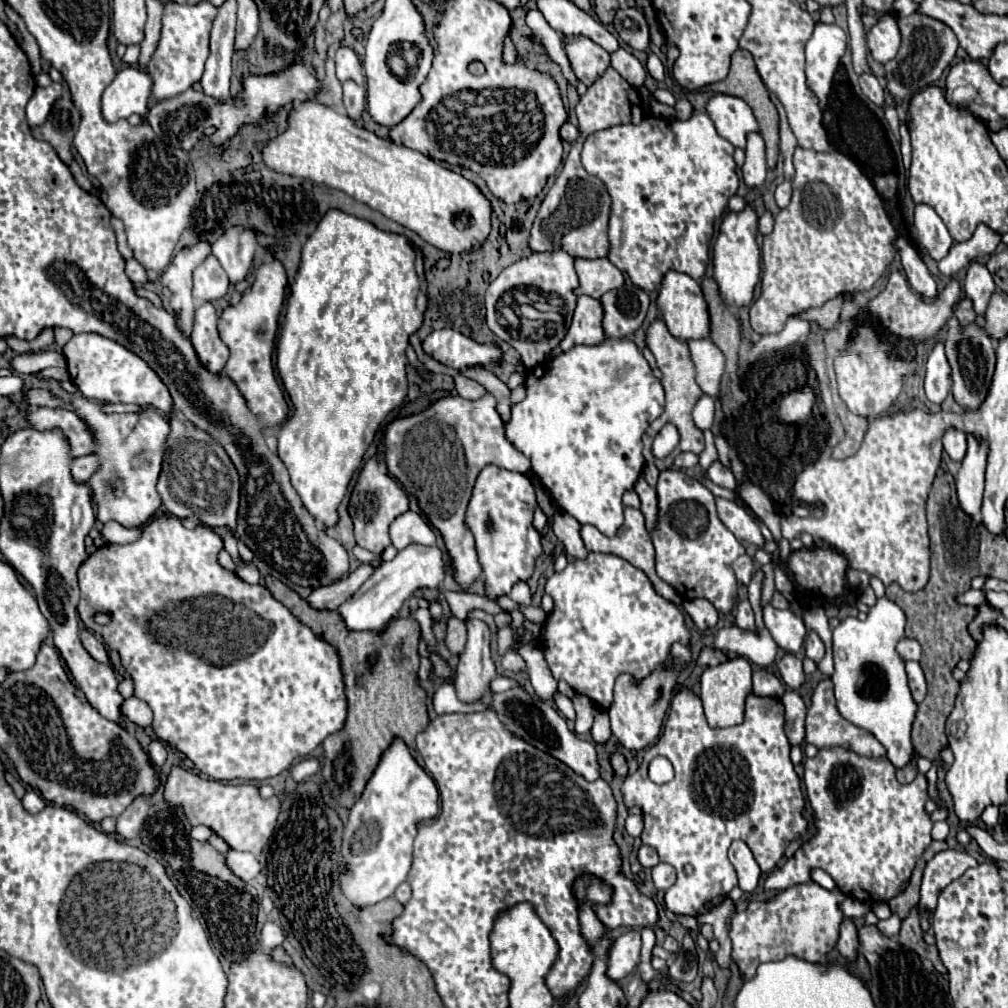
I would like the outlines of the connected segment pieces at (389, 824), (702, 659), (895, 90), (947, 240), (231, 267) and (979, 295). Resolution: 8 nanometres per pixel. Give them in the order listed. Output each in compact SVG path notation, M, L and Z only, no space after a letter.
M393 738L383 752L361 798L351 808L343 834L345 872L341 874L343 894L359 908L377 904L393 896L395 888L407 880L413 860L413 840L417 824L431 820L439 812L439 792L435 780L417 764L407 744Z
M705 646L705 648L701 650L701 654L699 654L699 658L697 658L695 662L697 662L699 666L717 666L717 664L723 662L723 660L725 660L725 654L723 654L723 652Z
M919 12L899 18L899 30L901 30L903 42L901 42L899 54L889 64L885 64L885 78L887 78L887 88L895 96L897 104L903 104L913 94L933 84L943 74L943 70L951 66L959 44L957 44L955 32L947 24L941 24L939 20L933 20L931 16L925 16Z
M929 204L915 206L915 230L919 236L919 244L931 254L931 258L941 260L943 256L947 256L953 238L947 232L943 220Z
M229 228L229 232L223 232L221 240L213 244L213 256L219 258L231 284L247 276L257 246L257 236L253 236L249 228Z
M973 262L973 264L967 268L965 280L963 280L963 290L965 290L965 294L973 300L977 314L983 314L985 308L987 308L987 304L989 304L991 294L995 292L993 276L991 276L991 272L987 270L985 264Z

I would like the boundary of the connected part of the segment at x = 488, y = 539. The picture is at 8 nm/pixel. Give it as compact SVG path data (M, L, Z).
M485 466L475 482L473 488L473 496L469 500L469 510L467 510L467 526L471 528L473 536L475 536L475 546L477 546L477 554L479 554L479 562L483 566L483 574L485 574L485 586L487 586L487 596L491 600L495 600L497 596L509 594L511 586L517 580L529 580L535 568L535 560L541 554L541 536L539 532L533 528L533 512L537 508L535 502L535 488L531 484L531 480L523 474L517 472L509 472L497 466Z

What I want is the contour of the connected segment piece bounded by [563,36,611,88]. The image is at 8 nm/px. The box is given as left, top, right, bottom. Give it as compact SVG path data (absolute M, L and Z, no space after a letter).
M585 36L577 38L565 38L565 52L569 56L569 62L577 74L577 78L589 88L605 68L609 68L611 58L609 52L605 52L599 44Z

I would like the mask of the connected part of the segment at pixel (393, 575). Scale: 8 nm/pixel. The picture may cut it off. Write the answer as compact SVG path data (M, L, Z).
M409 544L409 548L399 550L393 560L381 562L373 576L347 602L343 602L337 612L343 616L349 630L381 630L391 618L397 616L403 602L411 598L417 588L437 588L443 578L445 560L441 548Z

